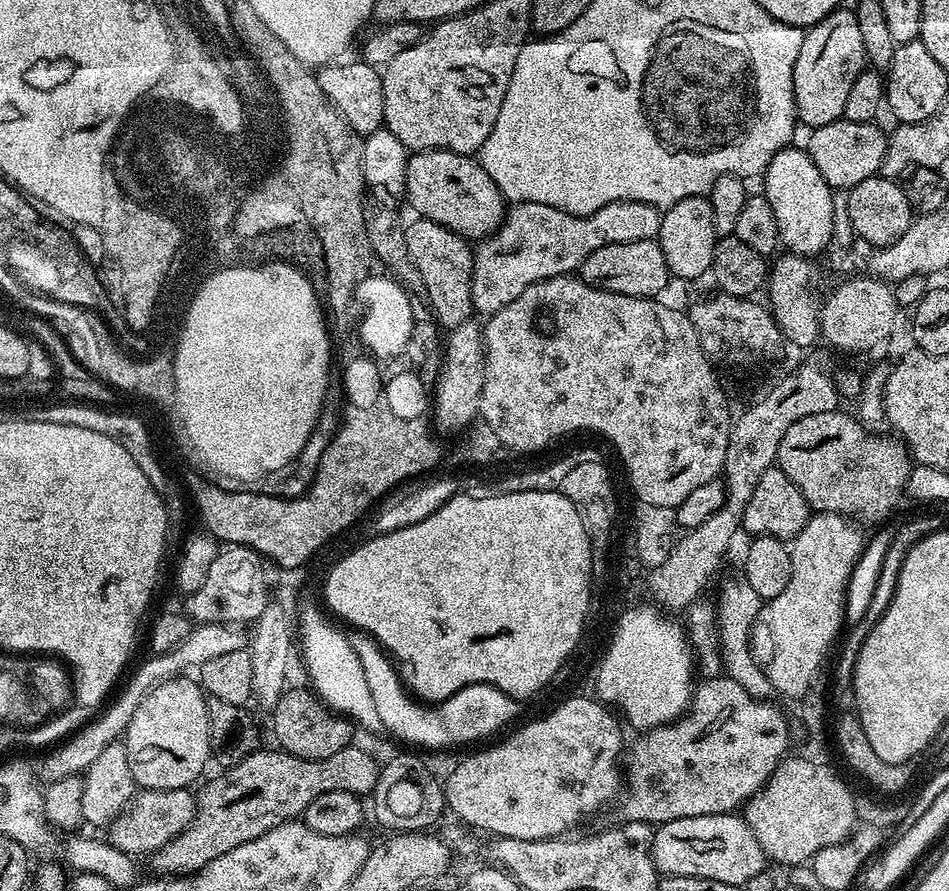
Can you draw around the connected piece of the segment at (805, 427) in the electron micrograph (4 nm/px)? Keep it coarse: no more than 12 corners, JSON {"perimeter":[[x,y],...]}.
{"perimeter":[[844,410],[798,418],[776,464],[813,513],[861,525],[905,499],[895,435]]}

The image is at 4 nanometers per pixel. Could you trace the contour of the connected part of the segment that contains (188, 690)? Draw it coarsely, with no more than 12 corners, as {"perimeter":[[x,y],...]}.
{"perimeter":[[195,679],[159,684],[122,737],[141,788],[188,788],[210,760]]}

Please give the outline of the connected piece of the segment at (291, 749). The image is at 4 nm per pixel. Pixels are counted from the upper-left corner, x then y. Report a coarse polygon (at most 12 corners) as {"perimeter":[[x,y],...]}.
{"perimeter":[[289,687],[275,743],[307,760],[351,745],[354,724],[314,691]]}

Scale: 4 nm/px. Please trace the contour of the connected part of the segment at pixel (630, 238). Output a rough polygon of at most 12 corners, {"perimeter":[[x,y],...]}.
{"perimeter":[[619,200],[589,216],[512,204],[475,245],[472,307],[572,274],[618,242],[656,240],[661,209]]}

